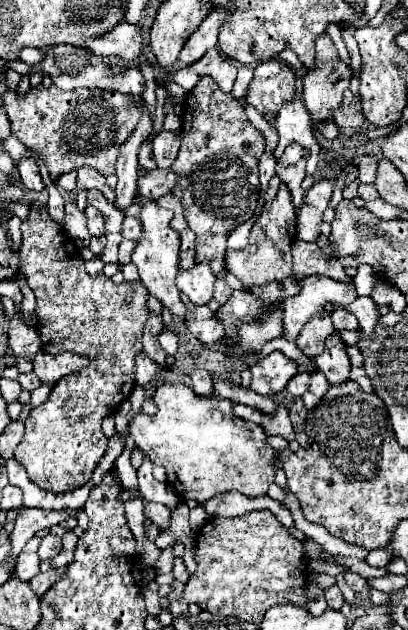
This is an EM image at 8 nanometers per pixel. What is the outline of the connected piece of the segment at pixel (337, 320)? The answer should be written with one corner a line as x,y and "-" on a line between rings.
334,310
332,312
332,322
336,330
358,330
358,318
354,314
350,314
348,310

